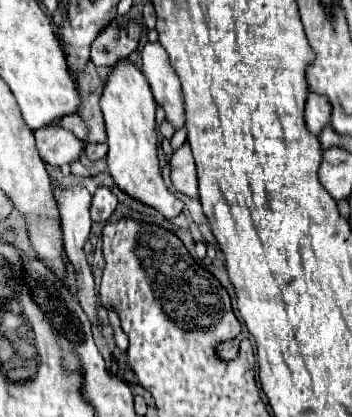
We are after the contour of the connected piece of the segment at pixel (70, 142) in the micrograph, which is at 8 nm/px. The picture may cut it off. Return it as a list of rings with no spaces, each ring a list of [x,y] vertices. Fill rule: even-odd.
[[[46,126],[46,130],[36,130],[34,136],[40,158],[50,166],[72,164],[80,158],[82,142],[62,126]]]

